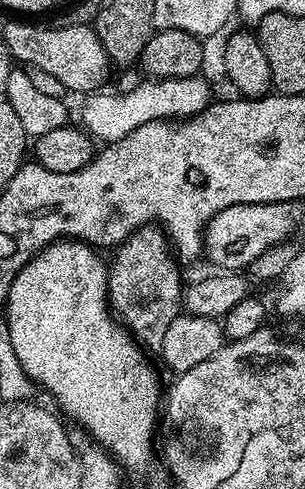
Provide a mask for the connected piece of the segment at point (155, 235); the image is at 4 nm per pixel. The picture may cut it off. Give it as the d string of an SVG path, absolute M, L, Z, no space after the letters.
M159 225L138 228L115 247L108 266L108 305L121 326L149 351L159 351L166 328L182 313L186 287L180 279L181 263L174 257L168 235Z

